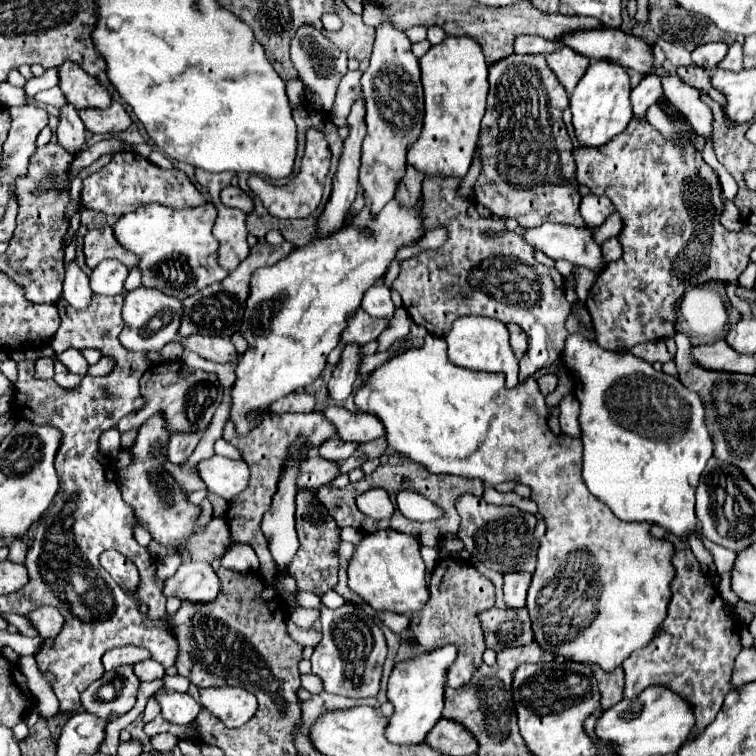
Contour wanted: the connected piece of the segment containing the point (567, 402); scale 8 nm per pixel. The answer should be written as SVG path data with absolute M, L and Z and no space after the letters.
M566 394L560 402L560 428L564 434L568 436L580 436L580 428L578 428L578 400L574 394Z

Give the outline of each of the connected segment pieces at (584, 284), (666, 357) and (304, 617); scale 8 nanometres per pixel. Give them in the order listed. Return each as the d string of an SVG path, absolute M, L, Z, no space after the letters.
M574 266L574 276L576 276L576 294L578 294L578 300L586 300L588 296L588 290L592 288L594 280L596 280L596 274L592 274L590 270L582 268L582 266Z
M658 340L658 342L648 342L643 344L636 344L634 348L630 348L630 350L626 350L626 352L630 352L630 354L634 354L636 358L642 358L642 360L646 360L646 362L650 362L650 364L654 364L654 362L672 362L674 360L674 356L666 350L666 344L664 344L664 340Z
M298 608L298 612L294 612L292 622L302 626L302 628L312 628L318 622L318 610L316 608Z

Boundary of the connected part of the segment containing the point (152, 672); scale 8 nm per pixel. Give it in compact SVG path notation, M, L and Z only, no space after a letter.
M146 659L134 665L134 673L140 678L140 681L150 682L162 679L165 675L165 668L152 659Z

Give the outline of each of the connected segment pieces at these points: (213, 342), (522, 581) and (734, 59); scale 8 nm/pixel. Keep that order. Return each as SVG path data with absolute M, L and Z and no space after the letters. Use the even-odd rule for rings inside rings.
M192 334L192 336L180 338L178 342L184 350L192 350L206 360L214 360L214 362L236 362L238 360L238 354L236 354L232 342L218 338L218 336Z
M512 572L504 576L504 602L508 608L524 608L530 578L532 574L526 572Z
M734 42L726 54L726 58L722 60L722 64L718 64L720 70L730 70L730 72L740 72L742 70L742 46L738 42Z

